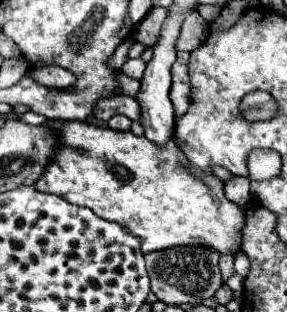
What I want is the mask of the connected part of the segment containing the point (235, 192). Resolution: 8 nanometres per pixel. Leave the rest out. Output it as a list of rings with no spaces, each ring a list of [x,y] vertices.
[[[234,177],[234,179],[230,179],[230,181],[226,181],[224,183],[224,193],[226,193],[226,197],[232,201],[232,203],[236,203],[238,207],[246,207],[248,205],[248,201],[250,201],[250,193],[248,193],[248,179],[244,179],[244,177]]]

